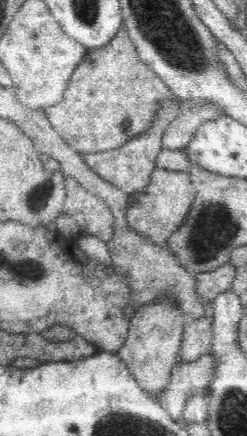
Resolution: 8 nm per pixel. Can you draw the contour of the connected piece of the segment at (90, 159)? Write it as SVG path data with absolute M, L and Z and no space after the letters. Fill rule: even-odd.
M171 99L162 101L162 107L158 109L158 117L156 117L154 123L149 125L150 129L133 137L118 149L98 153L82 153L86 164L104 181L123 189L128 194L144 189L149 184L152 172L156 169L156 160L161 150L164 129L177 116L180 104L180 101L171 101Z

